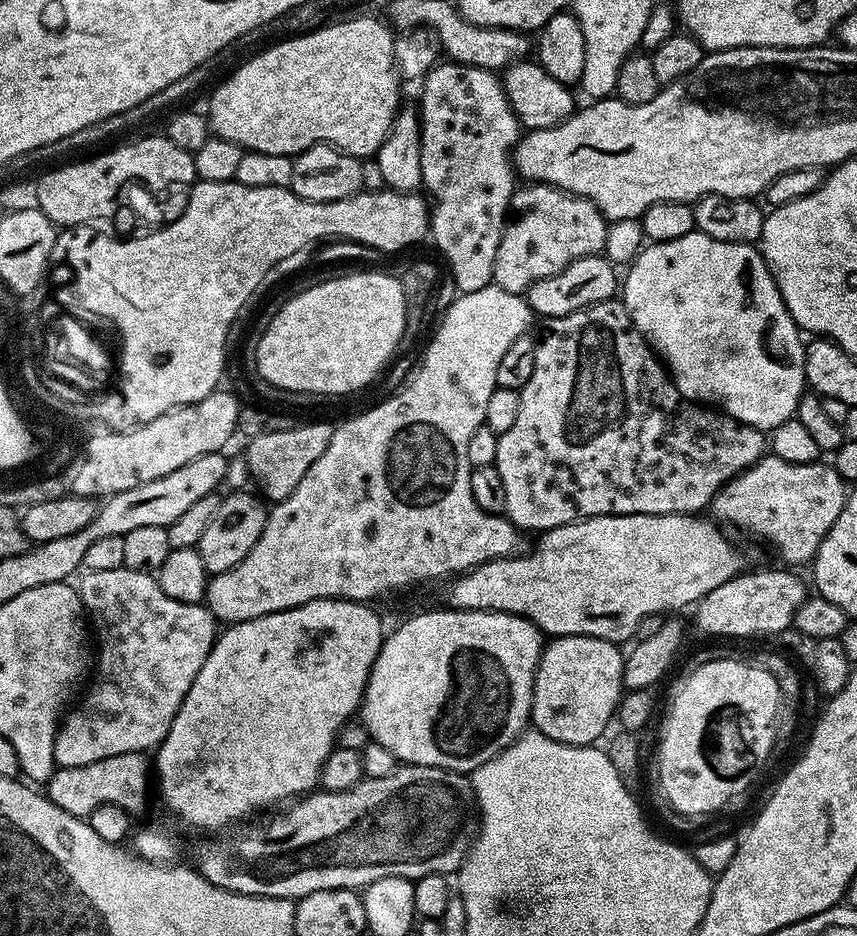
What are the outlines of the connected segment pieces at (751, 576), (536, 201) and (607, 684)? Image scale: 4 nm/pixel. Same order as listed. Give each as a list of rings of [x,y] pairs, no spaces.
[[[764,568],[761,572],[745,570],[730,582],[722,582],[718,590],[710,590],[694,608],[697,630],[708,636],[775,637],[791,628],[798,606],[806,599],[806,591],[803,582],[792,573],[795,571],[780,568]]]
[[[525,183],[512,194],[510,223],[498,242],[492,284],[507,292],[527,293],[534,282],[566,270],[578,258],[597,255],[605,231],[604,215],[584,196],[563,192],[553,184]]]
[[[558,636],[549,639],[543,645],[540,661],[536,667],[536,676],[532,680],[532,711],[530,713],[531,723],[534,725],[535,731],[546,734],[550,738],[557,740],[559,744],[583,744],[585,746],[592,746],[597,743],[596,740],[608,728],[608,723],[613,723],[614,717],[617,715],[620,707],[620,697],[625,691],[624,686],[624,658],[625,653],[621,651],[615,644],[611,644],[609,640],[602,638],[590,638],[589,636]]]

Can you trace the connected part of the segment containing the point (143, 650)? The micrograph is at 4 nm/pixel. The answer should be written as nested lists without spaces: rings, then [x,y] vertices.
[[[123,567],[98,570],[94,576],[100,580],[96,584],[97,596],[87,601],[86,608],[90,613],[95,643],[96,640],[100,643],[100,653],[94,656],[96,681],[84,704],[76,709],[73,707],[56,729],[54,758],[62,768],[86,766],[126,752],[147,753],[155,749],[170,730],[180,703],[186,698],[198,670],[202,670],[218,635],[218,621],[208,607],[203,603],[187,604],[170,598],[170,594],[158,586],[153,573]]]

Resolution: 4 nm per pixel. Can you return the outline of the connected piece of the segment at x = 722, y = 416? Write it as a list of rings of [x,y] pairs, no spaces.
[[[619,299],[604,300],[601,304],[592,304],[589,308],[583,308],[577,312],[572,312],[569,316],[558,316],[547,321],[548,333],[544,337],[536,340],[536,353],[534,354],[534,374],[530,374],[530,382],[526,382],[524,388],[519,389],[520,401],[518,402],[518,415],[514,422],[514,426],[510,426],[510,430],[499,433],[500,441],[498,442],[498,454],[496,455],[496,469],[498,475],[502,478],[502,487],[506,489],[506,506],[503,515],[508,517],[509,522],[515,528],[519,528],[521,533],[539,534],[541,532],[549,532],[551,528],[558,526],[566,526],[572,524],[575,520],[588,520],[591,516],[629,516],[630,514],[700,514],[711,505],[713,498],[719,494],[721,488],[728,484],[738,475],[739,472],[746,471],[751,464],[756,464],[760,457],[766,452],[766,436],[761,429],[738,422],[734,417],[727,416],[724,412],[717,410],[712,406],[705,406],[699,402],[693,402],[684,399],[679,390],[672,384],[672,377],[668,375],[663,363],[658,359],[655,352],[648,346],[648,341],[640,335],[640,331],[632,325],[632,319],[629,318],[627,310],[624,309],[623,303]]]

